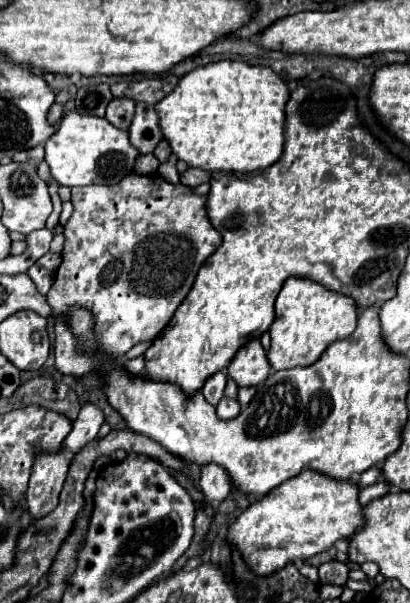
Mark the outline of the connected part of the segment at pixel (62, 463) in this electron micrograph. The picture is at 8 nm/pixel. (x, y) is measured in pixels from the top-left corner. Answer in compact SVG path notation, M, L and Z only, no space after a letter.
M61 450L53 454L41 452L35 458L31 468L29 488L25 492L27 512L33 520L47 516L47 512L57 506L67 470L69 470L69 460Z

